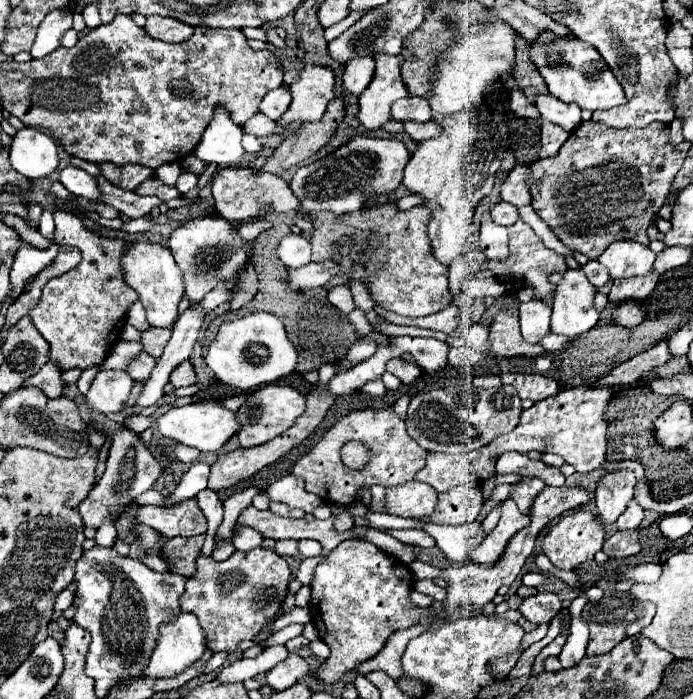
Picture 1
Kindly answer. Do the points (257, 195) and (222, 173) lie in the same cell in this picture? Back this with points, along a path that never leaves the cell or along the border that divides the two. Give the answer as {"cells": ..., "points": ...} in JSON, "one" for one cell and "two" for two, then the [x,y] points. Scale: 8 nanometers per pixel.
{"cells":"one","points":[[244,181]]}

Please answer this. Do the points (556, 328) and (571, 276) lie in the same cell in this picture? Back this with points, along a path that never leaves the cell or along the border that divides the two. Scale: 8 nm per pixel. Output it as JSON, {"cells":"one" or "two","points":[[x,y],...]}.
{"cells":"one","points":[[559,299]]}

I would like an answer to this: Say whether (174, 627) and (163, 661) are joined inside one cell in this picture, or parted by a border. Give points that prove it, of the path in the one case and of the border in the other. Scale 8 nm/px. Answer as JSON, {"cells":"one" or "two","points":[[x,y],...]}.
{"cells":"one","points":[[168,644]]}

